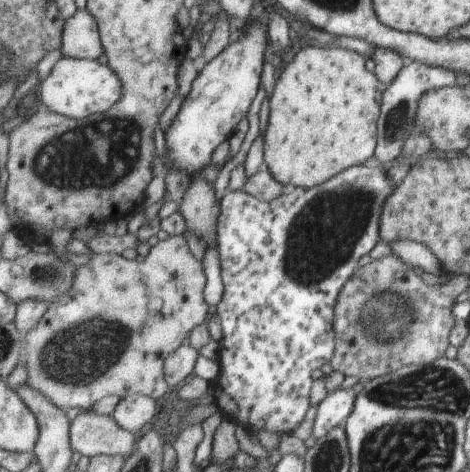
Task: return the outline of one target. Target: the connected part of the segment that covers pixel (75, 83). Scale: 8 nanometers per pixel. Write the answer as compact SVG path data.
M63 56L40 83L36 99L47 110L78 120L109 111L122 95L121 80L109 65L87 58Z

